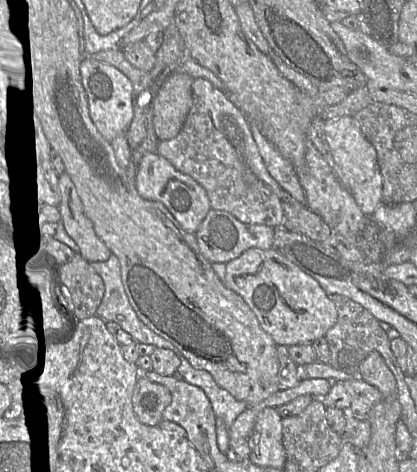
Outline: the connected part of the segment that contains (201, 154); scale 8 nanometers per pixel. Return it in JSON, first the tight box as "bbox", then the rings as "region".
{"bbox":[157,80,283,225],"region":[[[193,80],[192,105],[185,122],[176,137],[159,141],[157,153],[203,186],[212,209],[227,211],[246,224],[283,225],[282,188],[263,162],[249,119],[208,80]]]}

